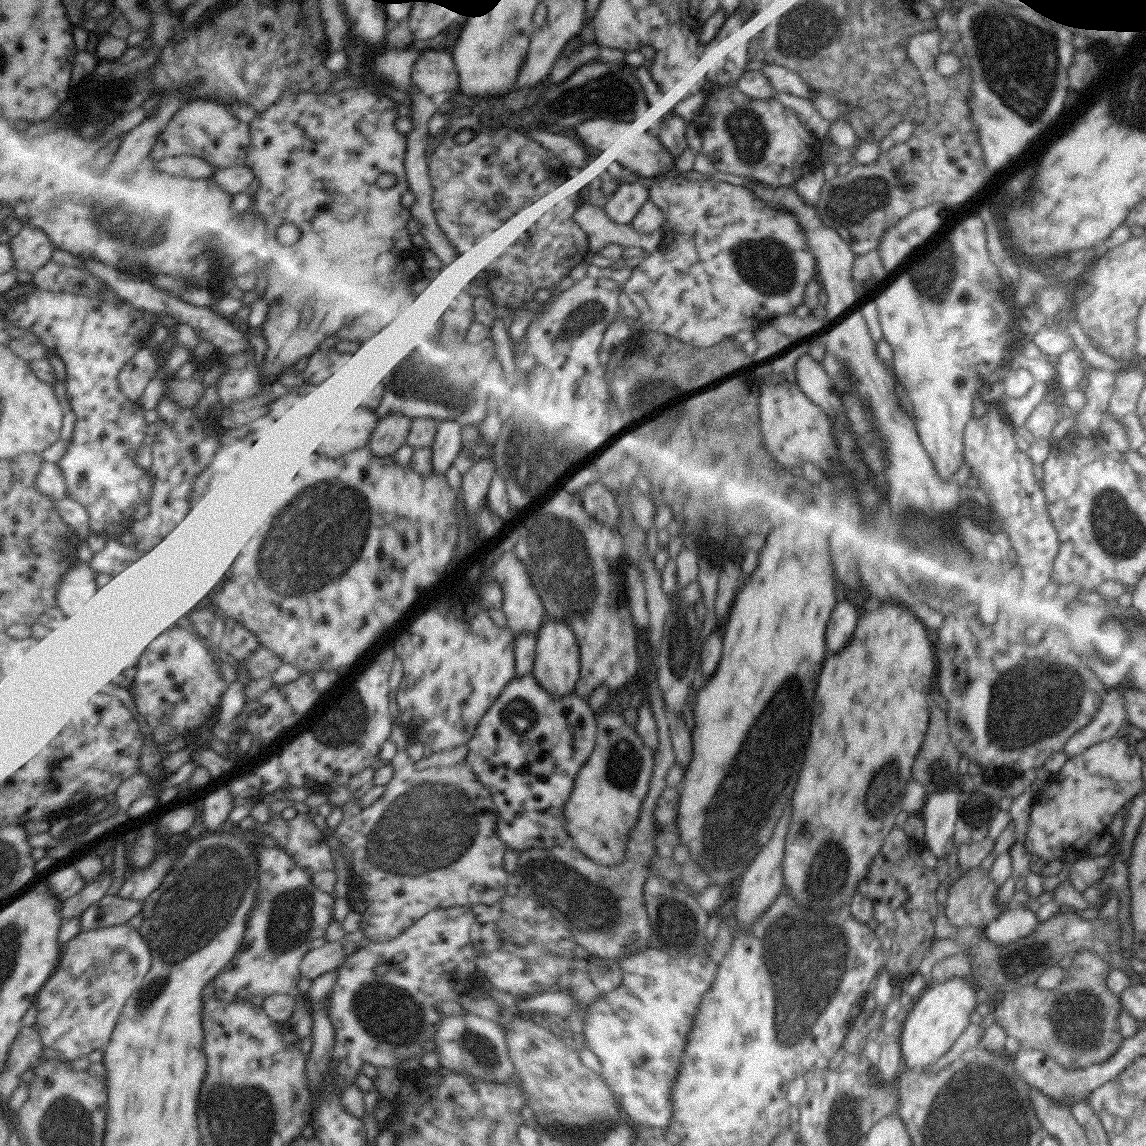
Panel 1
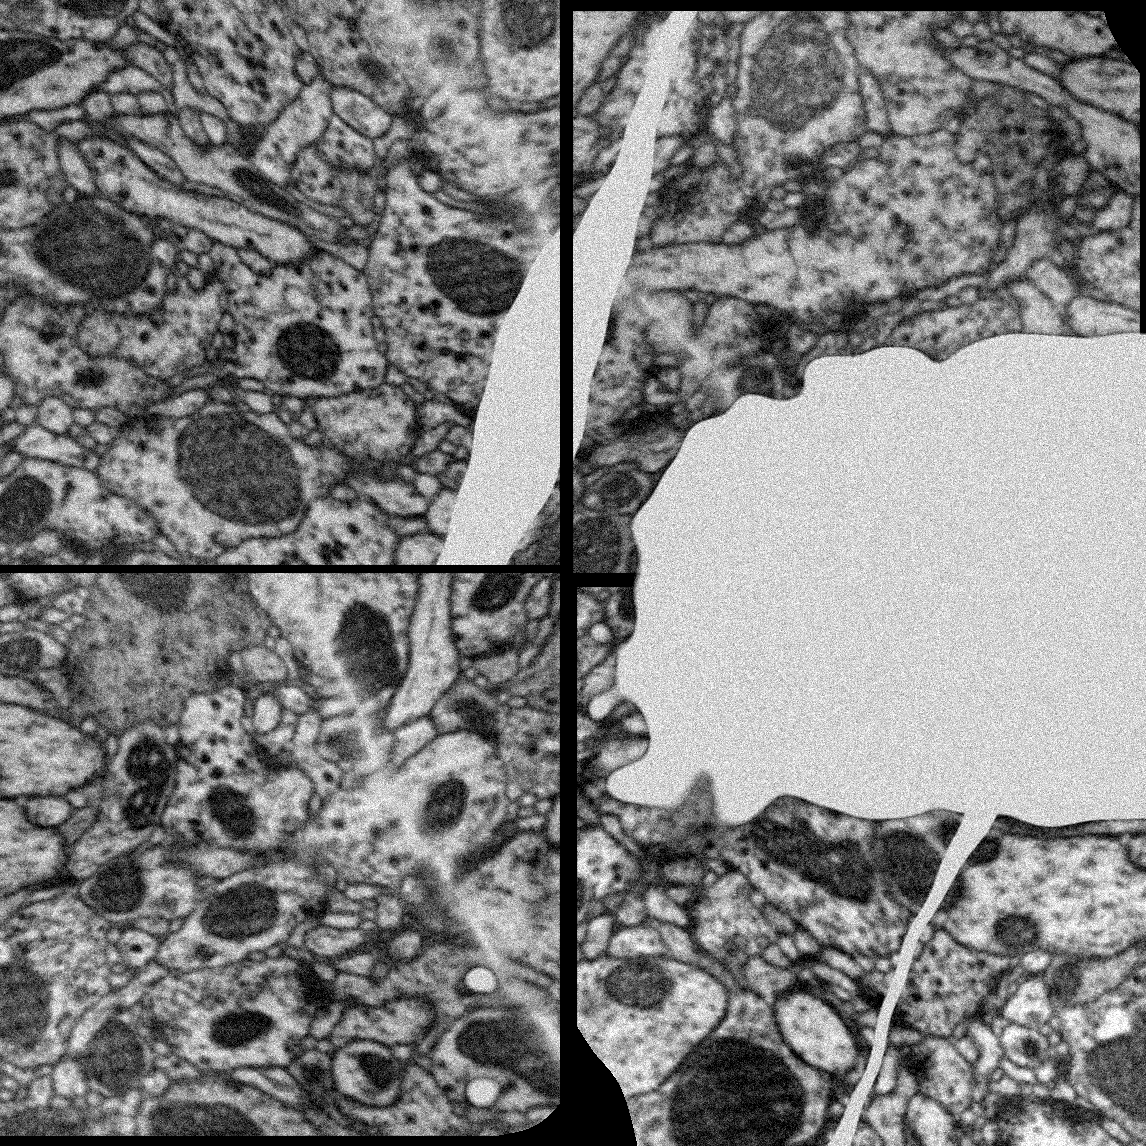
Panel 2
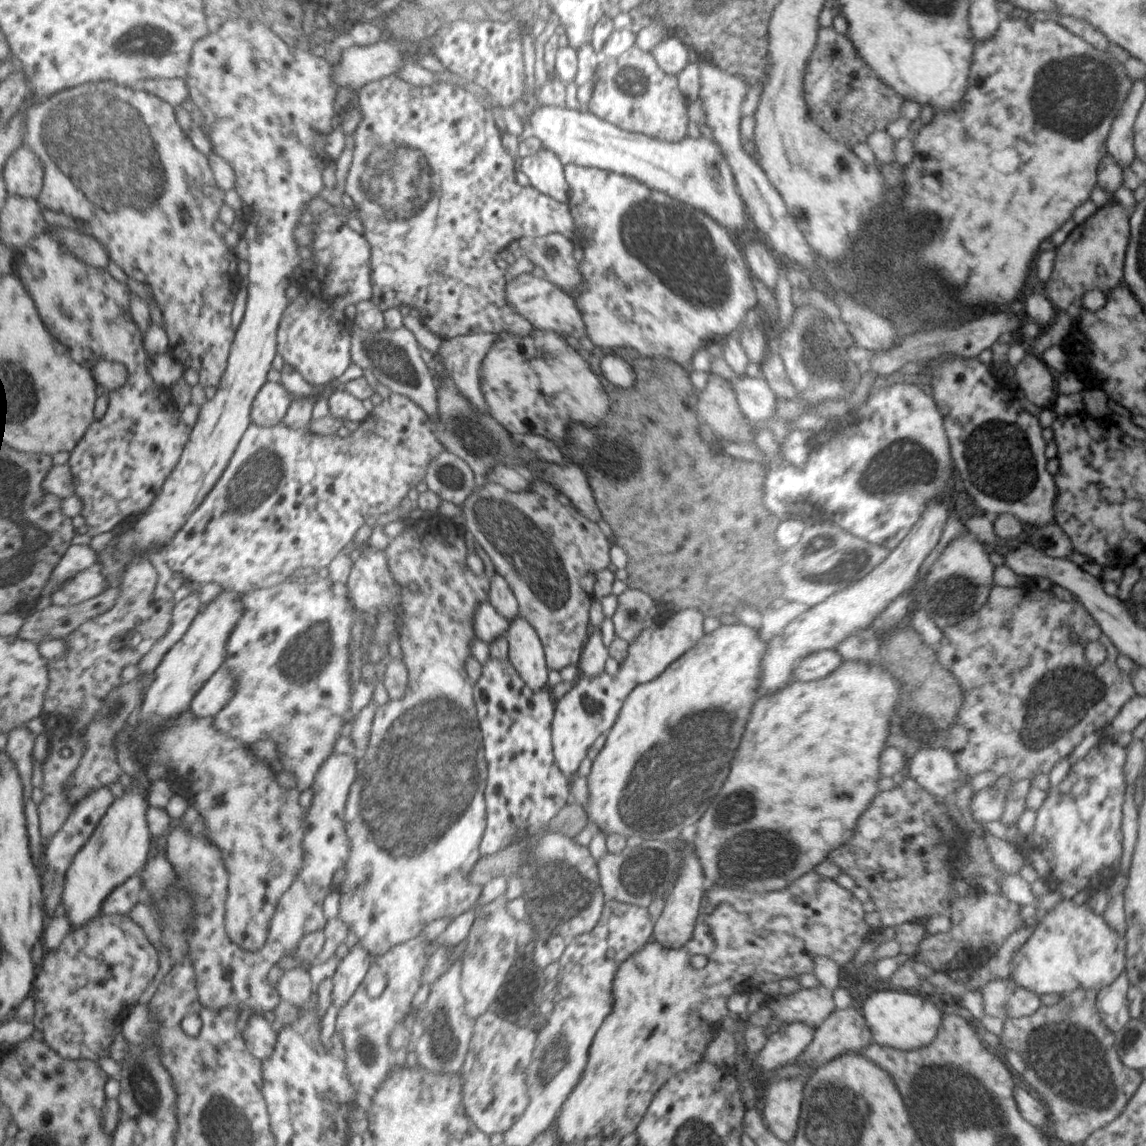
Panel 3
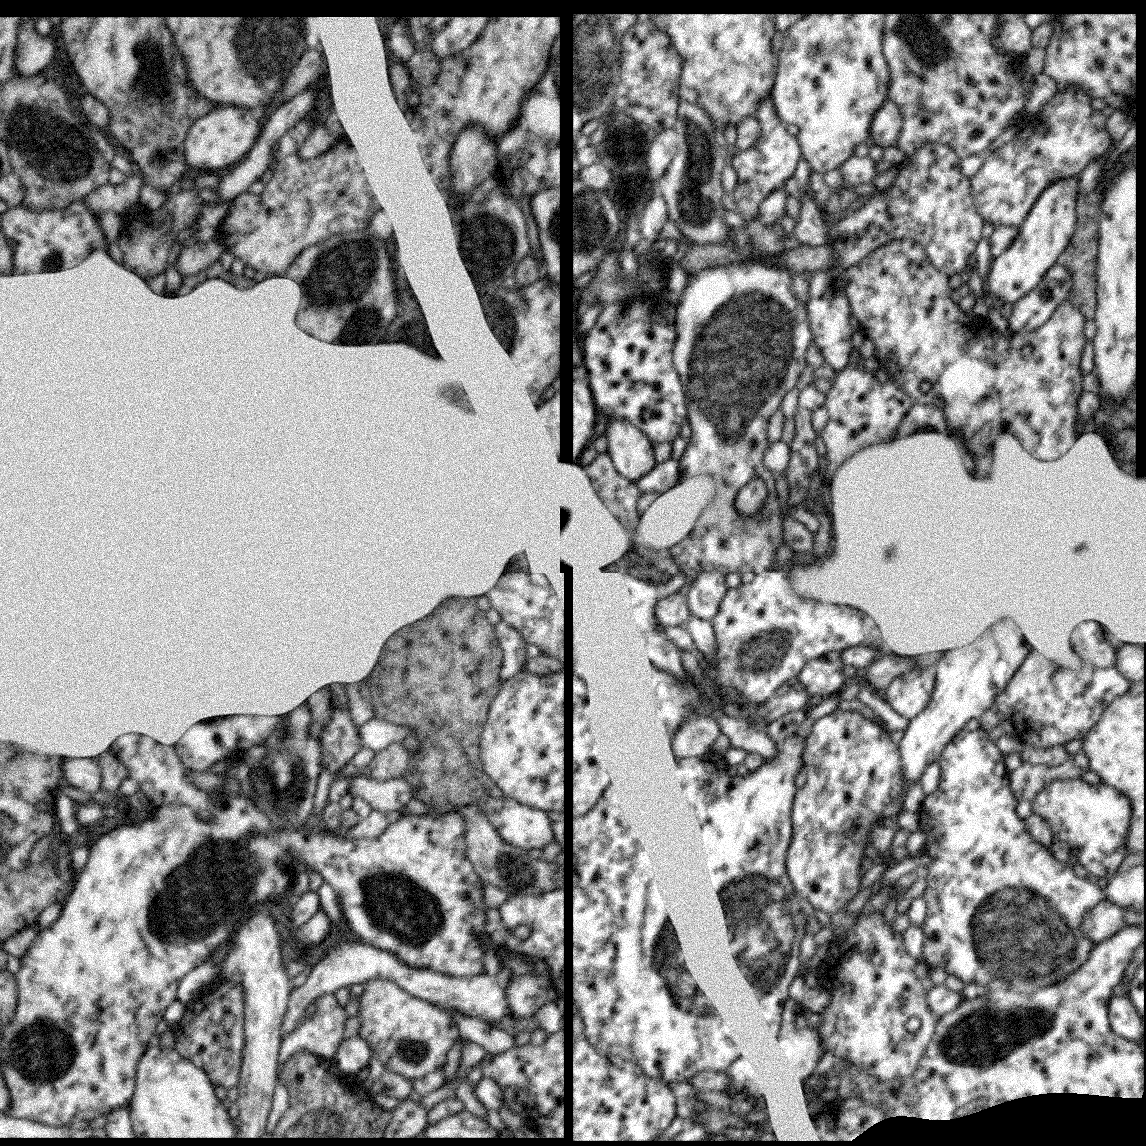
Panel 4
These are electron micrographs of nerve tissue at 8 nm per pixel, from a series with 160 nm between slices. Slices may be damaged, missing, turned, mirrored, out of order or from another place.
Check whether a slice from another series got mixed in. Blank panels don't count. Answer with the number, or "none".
none

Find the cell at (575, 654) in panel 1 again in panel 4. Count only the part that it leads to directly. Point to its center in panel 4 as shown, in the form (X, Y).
(632, 451)

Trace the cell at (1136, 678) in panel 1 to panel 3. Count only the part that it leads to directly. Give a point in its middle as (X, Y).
(1131, 640)

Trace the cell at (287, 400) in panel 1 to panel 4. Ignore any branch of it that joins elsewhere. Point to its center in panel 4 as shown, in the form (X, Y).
(907, 693)

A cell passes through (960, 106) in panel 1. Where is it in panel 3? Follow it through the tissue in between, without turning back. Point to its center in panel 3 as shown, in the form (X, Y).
(845, 98)

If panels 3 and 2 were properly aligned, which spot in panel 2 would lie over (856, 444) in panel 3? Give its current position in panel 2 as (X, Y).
(251, 777)

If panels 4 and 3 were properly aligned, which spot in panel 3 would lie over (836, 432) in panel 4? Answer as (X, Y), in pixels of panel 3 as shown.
(321, 676)

